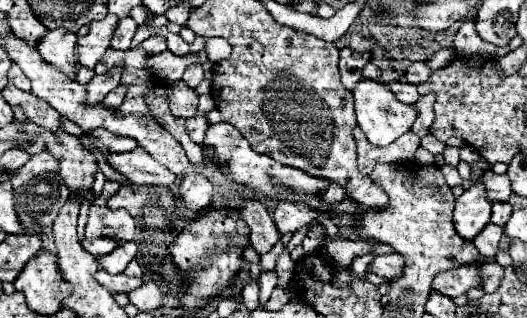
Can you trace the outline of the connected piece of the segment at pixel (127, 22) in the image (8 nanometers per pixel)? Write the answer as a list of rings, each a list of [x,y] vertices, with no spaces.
[[[131,17],[119,19],[119,25],[111,37],[111,49],[127,51],[131,47],[131,39],[133,39],[135,31],[137,31],[137,23]]]

